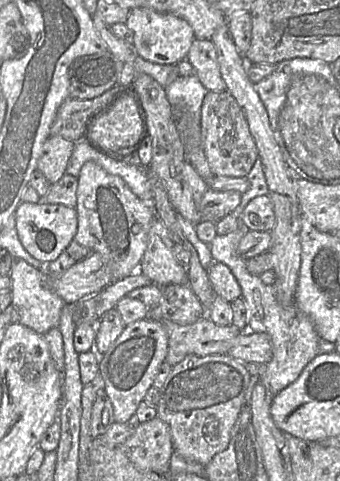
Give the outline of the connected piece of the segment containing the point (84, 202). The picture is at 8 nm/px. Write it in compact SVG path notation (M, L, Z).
M86 162L79 174L77 196L78 229L74 241L88 248L93 253L100 254L108 263L116 279L123 279L138 270L140 261L146 251L149 230L156 219L152 202L138 198L118 176L107 173L94 162Z

